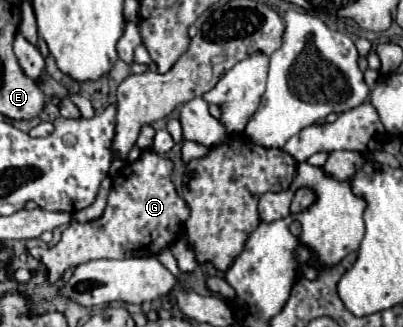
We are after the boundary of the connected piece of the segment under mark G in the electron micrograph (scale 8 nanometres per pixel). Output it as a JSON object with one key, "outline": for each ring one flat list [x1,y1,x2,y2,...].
{"outline":[[144,151,138,161,126,163,112,179,112,191,106,211,100,219,90,223,70,223,56,247,36,247,28,253,48,269,50,283,56,281,66,269,82,265,92,259,126,259,148,257,160,249,172,245,184,229,190,209,184,199,178,197,174,183,170,181,172,161]]}

